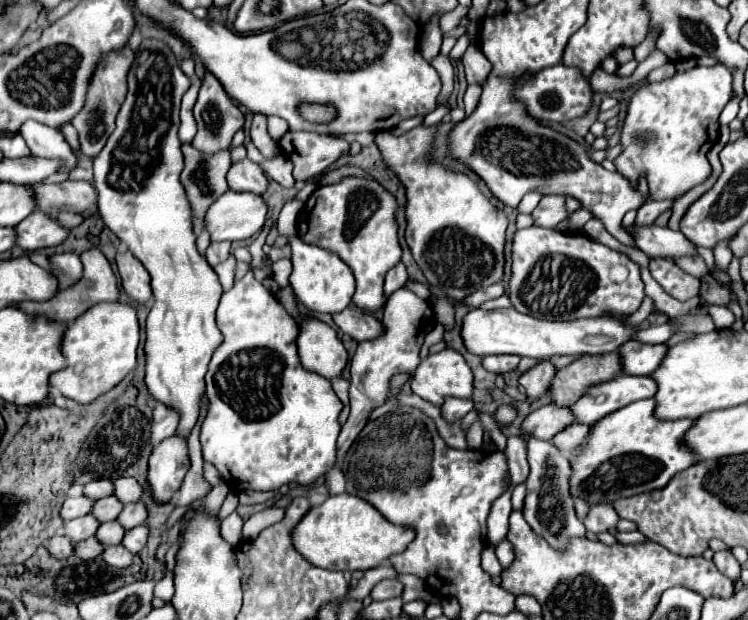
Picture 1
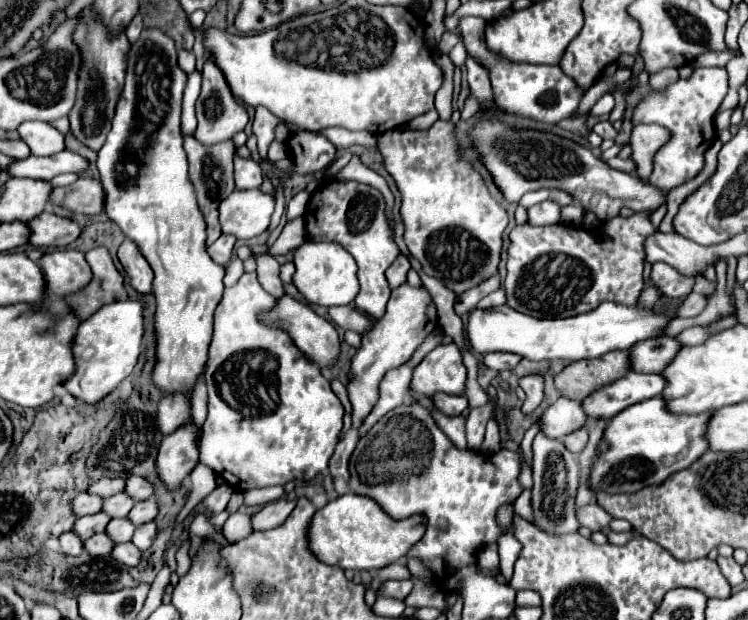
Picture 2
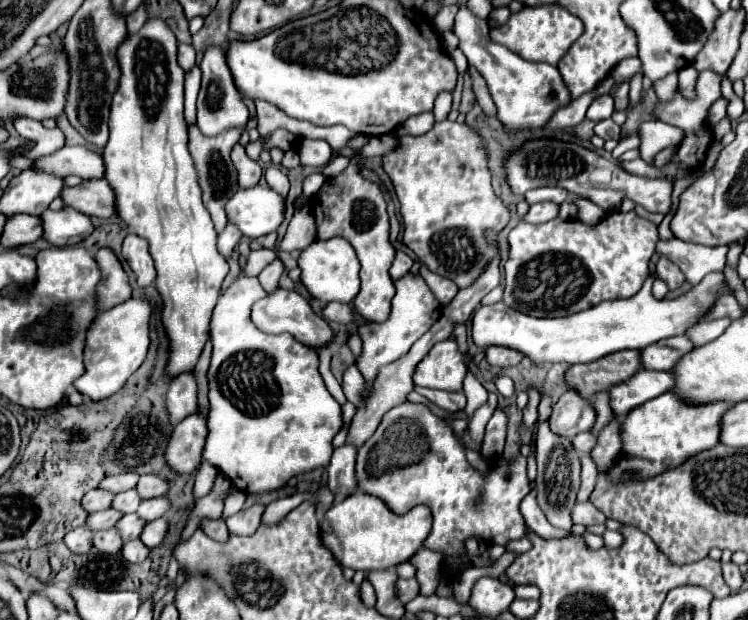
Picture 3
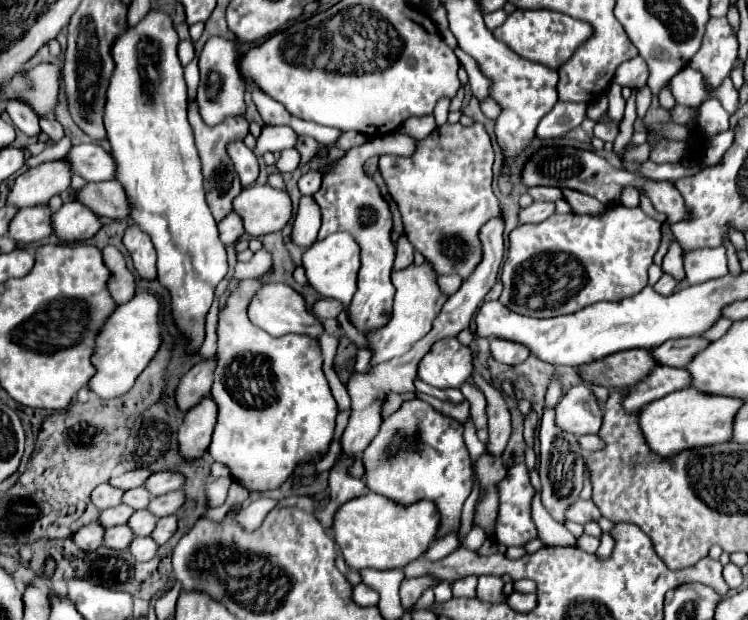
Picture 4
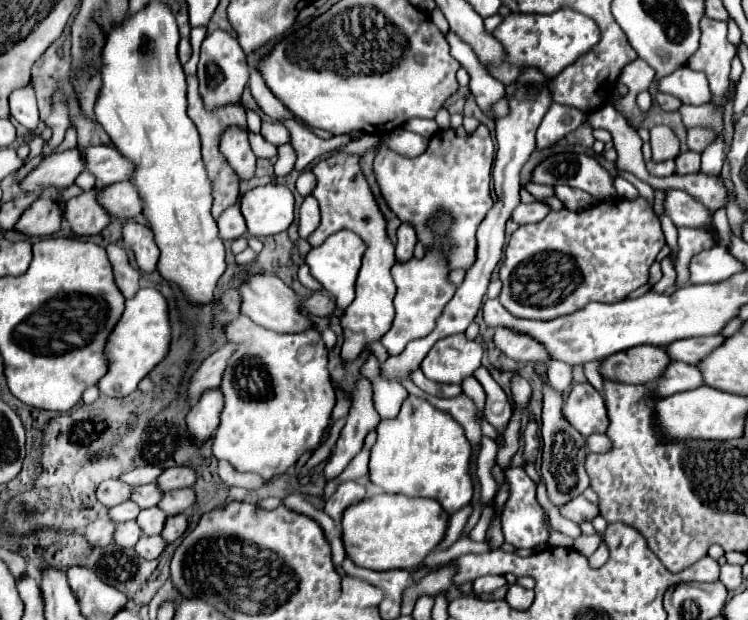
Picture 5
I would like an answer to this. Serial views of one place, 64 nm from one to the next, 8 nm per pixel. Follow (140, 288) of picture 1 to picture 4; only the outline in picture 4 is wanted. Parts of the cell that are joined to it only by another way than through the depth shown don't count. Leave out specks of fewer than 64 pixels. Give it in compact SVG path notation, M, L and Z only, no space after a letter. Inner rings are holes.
M132 226L124 234L124 246L130 252L132 264L140 274L140 278L148 282L156 280L156 252L152 248L150 236Z

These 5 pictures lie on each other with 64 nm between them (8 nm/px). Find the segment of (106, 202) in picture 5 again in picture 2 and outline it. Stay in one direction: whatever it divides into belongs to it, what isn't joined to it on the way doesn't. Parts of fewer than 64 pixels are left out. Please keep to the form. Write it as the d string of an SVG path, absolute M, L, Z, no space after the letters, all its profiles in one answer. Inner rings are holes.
M78 178L74 184L52 188L50 204L68 208L76 214L100 214L102 212L104 190L100 188L98 180L92 178Z

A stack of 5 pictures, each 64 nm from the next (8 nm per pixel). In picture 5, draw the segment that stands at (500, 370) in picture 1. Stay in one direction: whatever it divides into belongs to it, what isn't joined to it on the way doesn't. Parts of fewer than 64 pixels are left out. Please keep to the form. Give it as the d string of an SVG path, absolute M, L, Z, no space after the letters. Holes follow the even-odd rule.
M500 328L494 334L494 344L506 358L518 362L548 362L548 356L544 356L544 348L540 348L540 344L536 344L536 340L532 340L530 336L516 336L516 332L504 332L504 328Z

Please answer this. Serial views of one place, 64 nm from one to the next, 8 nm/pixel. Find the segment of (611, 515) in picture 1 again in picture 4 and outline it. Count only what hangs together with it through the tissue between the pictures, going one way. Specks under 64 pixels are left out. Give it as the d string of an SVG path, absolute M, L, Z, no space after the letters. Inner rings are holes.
M576 500L572 504L572 508L568 508L566 518L570 522L578 522L578 524L588 524L588 522L598 522L602 518L600 510L596 508L596 504L592 504L592 500Z

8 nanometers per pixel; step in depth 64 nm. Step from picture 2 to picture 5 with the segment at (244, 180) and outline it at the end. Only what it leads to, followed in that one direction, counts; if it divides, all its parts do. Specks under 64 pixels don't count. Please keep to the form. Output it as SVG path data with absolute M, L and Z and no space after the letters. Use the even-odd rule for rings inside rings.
M226 132L220 140L220 150L226 156L228 164L236 170L240 180L250 180L256 174L256 156L248 144L248 132Z

